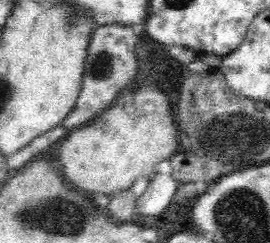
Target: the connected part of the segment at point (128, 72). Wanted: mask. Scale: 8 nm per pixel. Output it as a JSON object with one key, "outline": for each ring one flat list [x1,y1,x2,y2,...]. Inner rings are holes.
{"outline":[[124,24,103,25,96,27,89,38,87,53,84,61,82,86,75,110,61,125,75,129,89,124,101,113,109,110,115,99,137,81,139,73,139,57,137,57,139,37,134,34,133,28]]}

